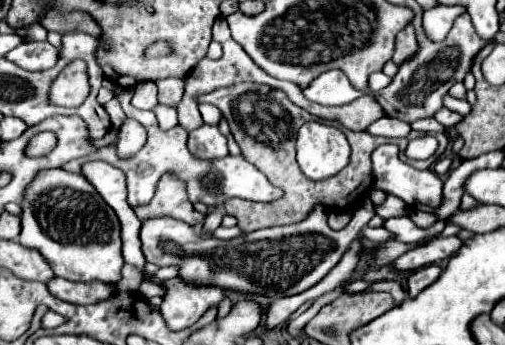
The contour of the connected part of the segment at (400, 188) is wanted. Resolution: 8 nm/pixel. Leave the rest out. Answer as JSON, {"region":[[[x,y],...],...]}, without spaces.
{"region":[[[383,144],[373,152],[373,186],[401,198],[413,210],[421,212],[435,212],[437,206],[443,202],[441,176],[437,176],[433,170],[415,170],[413,166],[403,162],[399,158],[399,148],[395,144]]]}

